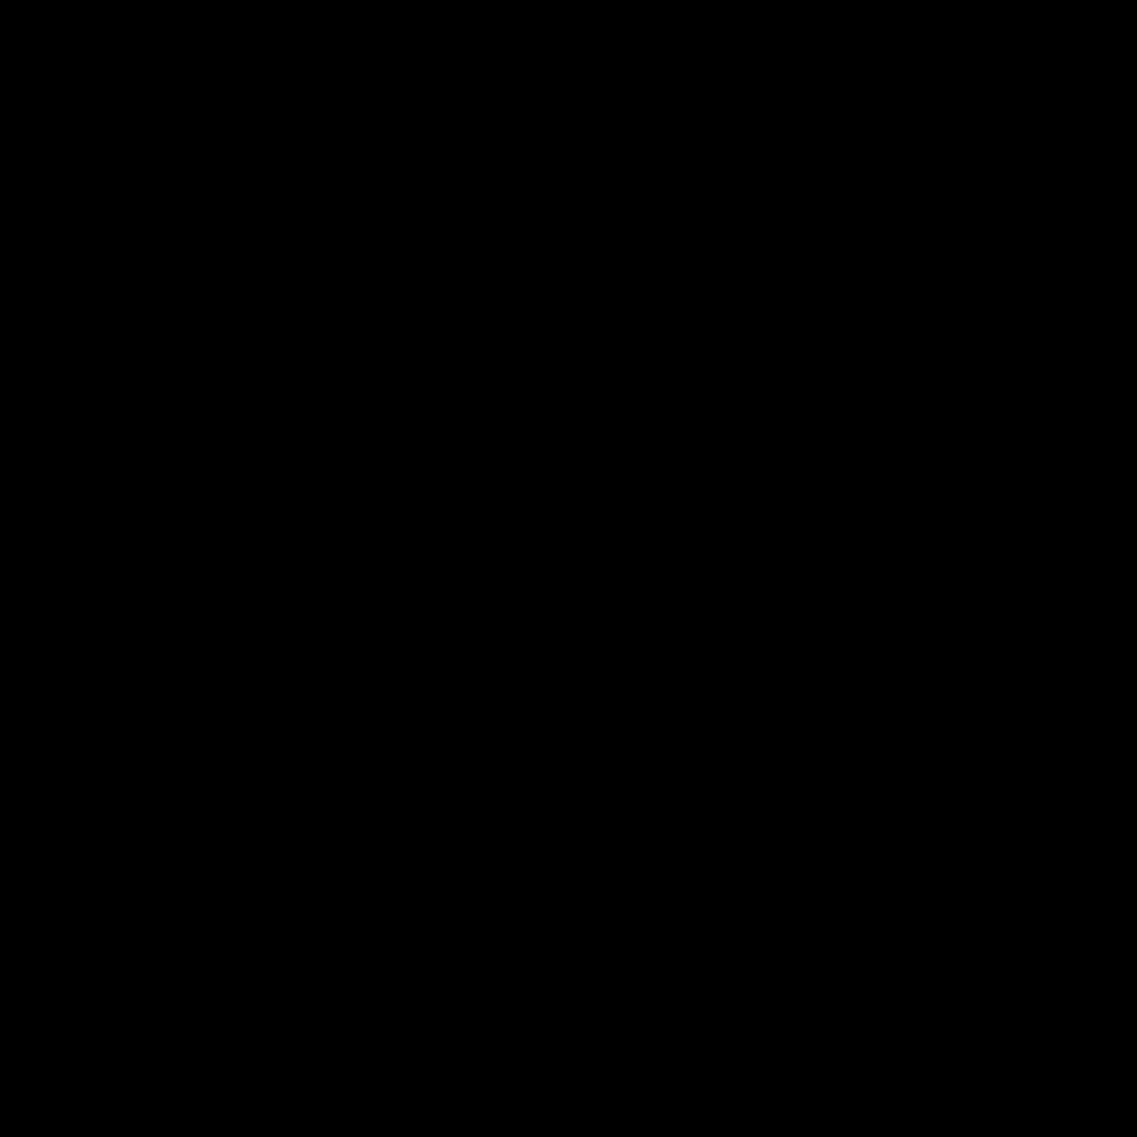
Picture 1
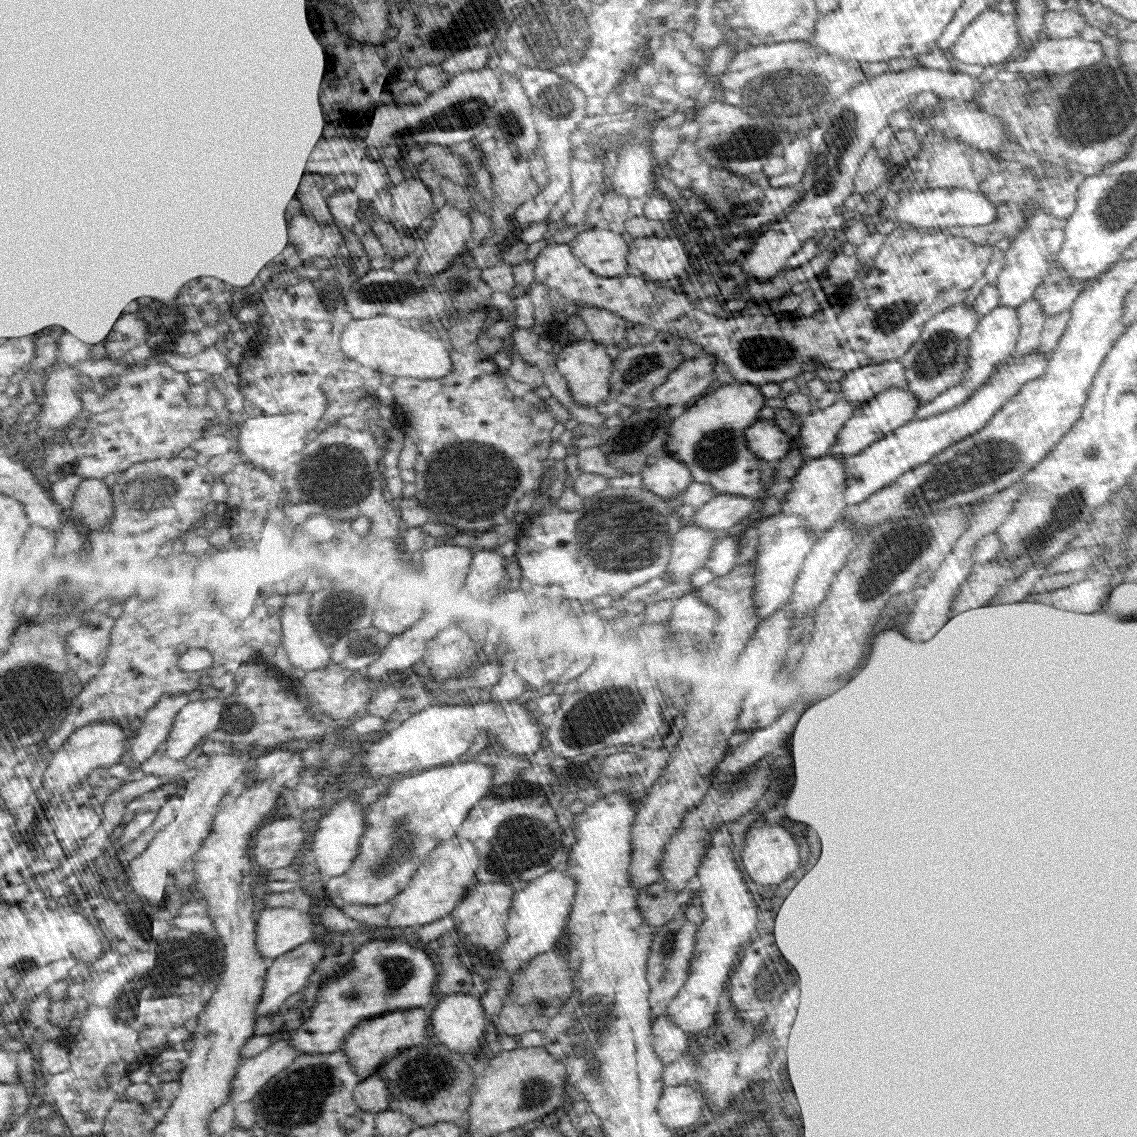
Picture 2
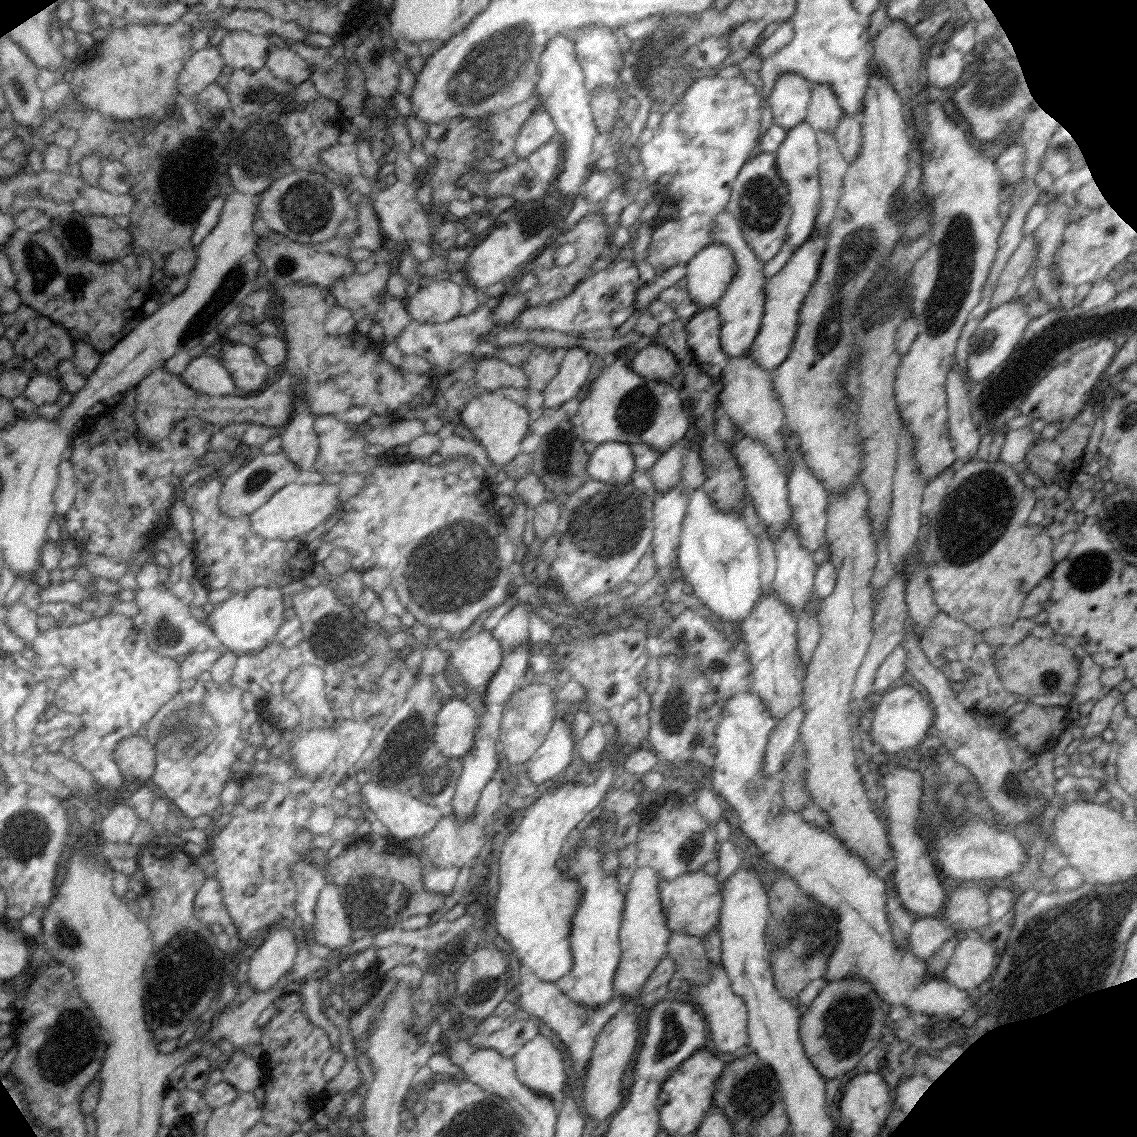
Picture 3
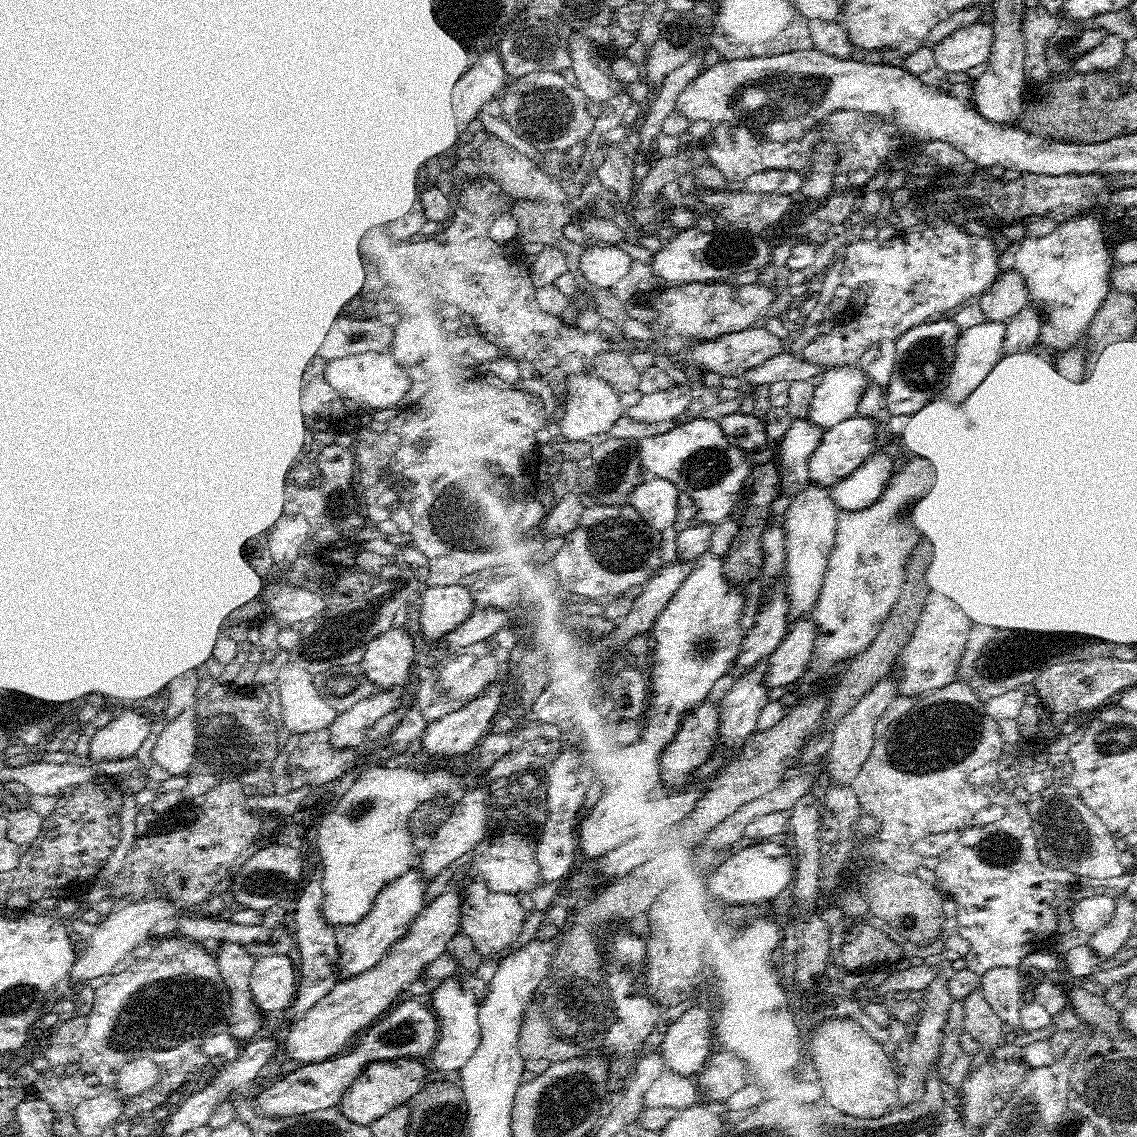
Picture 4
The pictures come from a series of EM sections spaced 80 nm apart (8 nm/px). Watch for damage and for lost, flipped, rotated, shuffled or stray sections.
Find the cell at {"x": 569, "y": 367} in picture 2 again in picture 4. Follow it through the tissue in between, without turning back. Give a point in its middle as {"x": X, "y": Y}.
{"x": 594, "y": 408}

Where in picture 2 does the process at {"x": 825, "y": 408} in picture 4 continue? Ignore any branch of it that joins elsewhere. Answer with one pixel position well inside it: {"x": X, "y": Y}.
{"x": 864, "y": 384}

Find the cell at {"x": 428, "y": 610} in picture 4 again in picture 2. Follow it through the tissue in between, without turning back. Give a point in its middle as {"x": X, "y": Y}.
{"x": 445, "y": 568}

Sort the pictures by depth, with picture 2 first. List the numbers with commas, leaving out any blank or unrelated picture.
2, 3, 4

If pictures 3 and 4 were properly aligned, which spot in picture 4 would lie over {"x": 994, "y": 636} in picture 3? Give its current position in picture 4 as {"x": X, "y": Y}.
{"x": 883, "y": 849}

